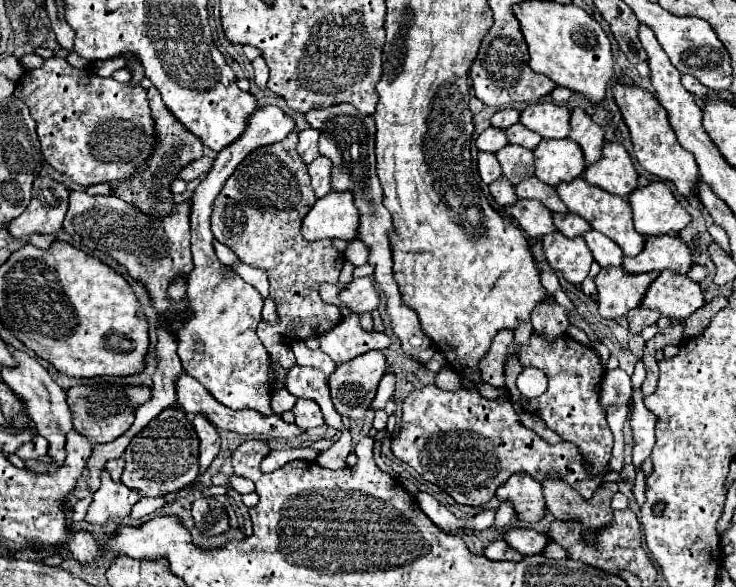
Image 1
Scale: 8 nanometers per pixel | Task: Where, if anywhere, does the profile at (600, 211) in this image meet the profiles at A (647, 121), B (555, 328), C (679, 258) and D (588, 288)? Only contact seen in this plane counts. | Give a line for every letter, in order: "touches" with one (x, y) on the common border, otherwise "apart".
A: apart
B: apart
C: touches (640, 252)
D: apart

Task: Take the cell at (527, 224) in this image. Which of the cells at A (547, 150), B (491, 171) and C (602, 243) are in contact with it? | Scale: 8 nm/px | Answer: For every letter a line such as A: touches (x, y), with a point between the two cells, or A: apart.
A: apart
B: apart
C: apart

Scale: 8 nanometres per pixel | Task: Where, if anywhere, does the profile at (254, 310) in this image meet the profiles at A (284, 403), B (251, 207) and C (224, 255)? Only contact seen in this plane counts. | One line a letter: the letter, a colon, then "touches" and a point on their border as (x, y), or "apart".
A: touches (270, 403)
B: touches (233, 172)
C: touches (217, 255)

